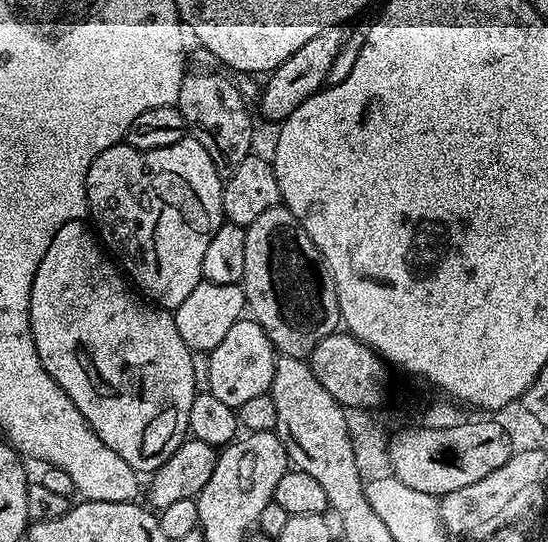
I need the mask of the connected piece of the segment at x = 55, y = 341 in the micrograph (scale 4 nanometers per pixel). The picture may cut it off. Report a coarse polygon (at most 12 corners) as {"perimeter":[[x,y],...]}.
{"perimeter":[[84,221],[34,271],[42,367],[140,475],[189,436],[193,352]]}

